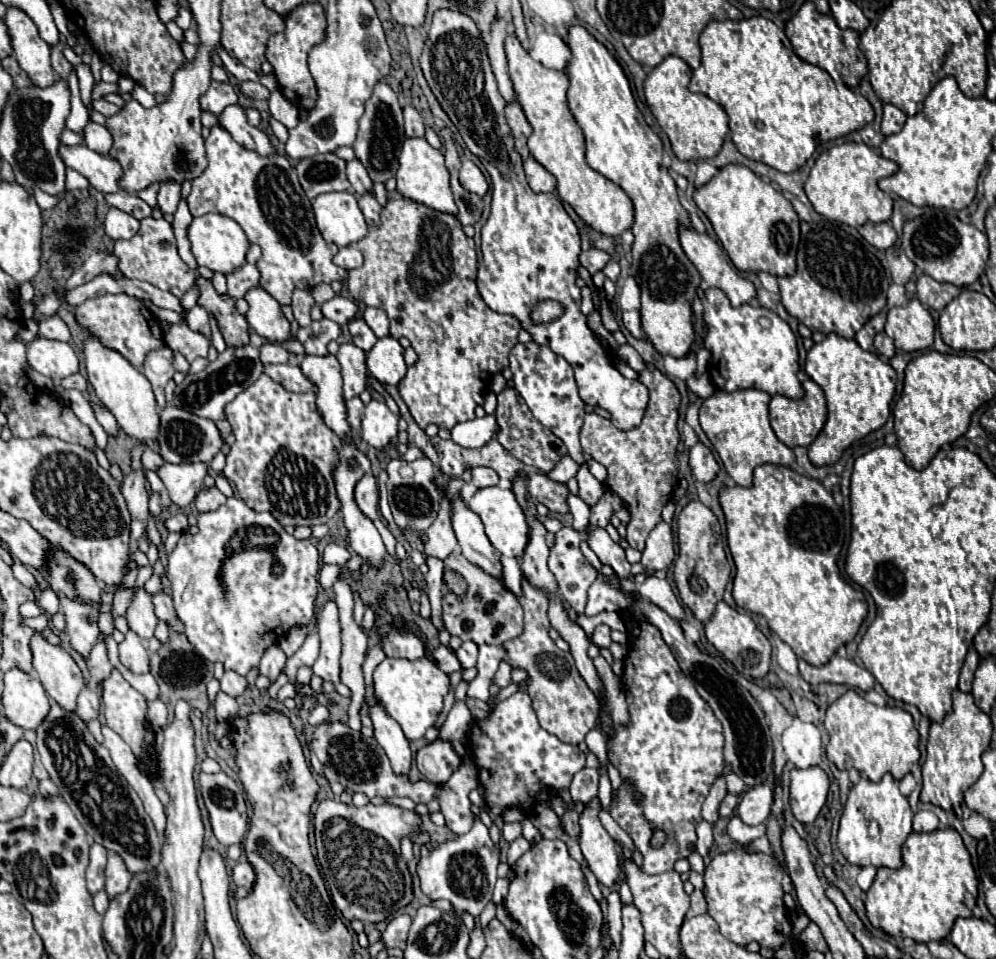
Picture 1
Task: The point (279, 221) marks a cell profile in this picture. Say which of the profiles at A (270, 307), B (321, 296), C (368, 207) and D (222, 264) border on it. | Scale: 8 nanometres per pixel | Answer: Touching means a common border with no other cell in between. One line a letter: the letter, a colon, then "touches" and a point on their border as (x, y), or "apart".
A: touches (270, 294)
B: touches (320, 283)
C: apart
D: touches (229, 218)

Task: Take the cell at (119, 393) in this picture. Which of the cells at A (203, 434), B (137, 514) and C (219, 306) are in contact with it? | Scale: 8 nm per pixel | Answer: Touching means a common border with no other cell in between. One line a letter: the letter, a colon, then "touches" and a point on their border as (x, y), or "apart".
A: touches (158, 428)
B: touches (140, 443)
C: apart

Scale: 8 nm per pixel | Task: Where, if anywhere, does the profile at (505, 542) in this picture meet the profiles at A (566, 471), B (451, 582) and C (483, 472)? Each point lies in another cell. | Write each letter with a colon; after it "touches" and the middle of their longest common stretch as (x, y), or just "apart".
A: apart
B: apart
C: touches (488, 486)

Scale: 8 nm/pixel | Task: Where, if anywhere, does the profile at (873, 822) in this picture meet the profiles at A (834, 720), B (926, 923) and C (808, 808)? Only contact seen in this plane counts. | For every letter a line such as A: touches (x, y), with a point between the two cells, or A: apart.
A: touches (881, 777)
B: touches (901, 856)
C: apart

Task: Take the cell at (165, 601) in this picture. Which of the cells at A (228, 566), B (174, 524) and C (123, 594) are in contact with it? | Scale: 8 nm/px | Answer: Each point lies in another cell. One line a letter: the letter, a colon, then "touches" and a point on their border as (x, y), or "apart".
A: touches (175, 613)
B: apart
C: apart

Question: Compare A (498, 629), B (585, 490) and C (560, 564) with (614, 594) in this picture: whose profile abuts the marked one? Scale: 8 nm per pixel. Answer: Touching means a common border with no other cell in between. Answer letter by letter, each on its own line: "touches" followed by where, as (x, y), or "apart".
A: apart
B: apart
C: touches (587, 592)

